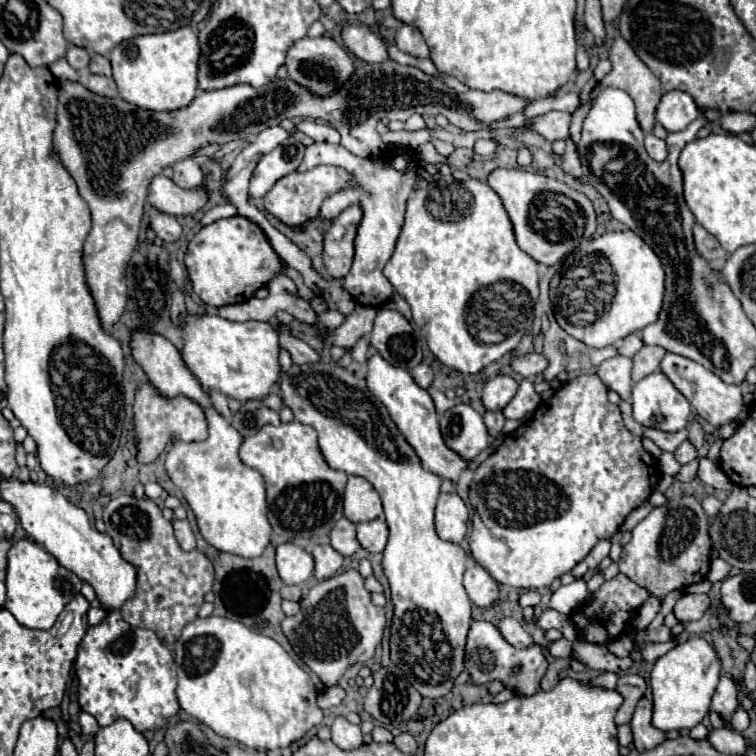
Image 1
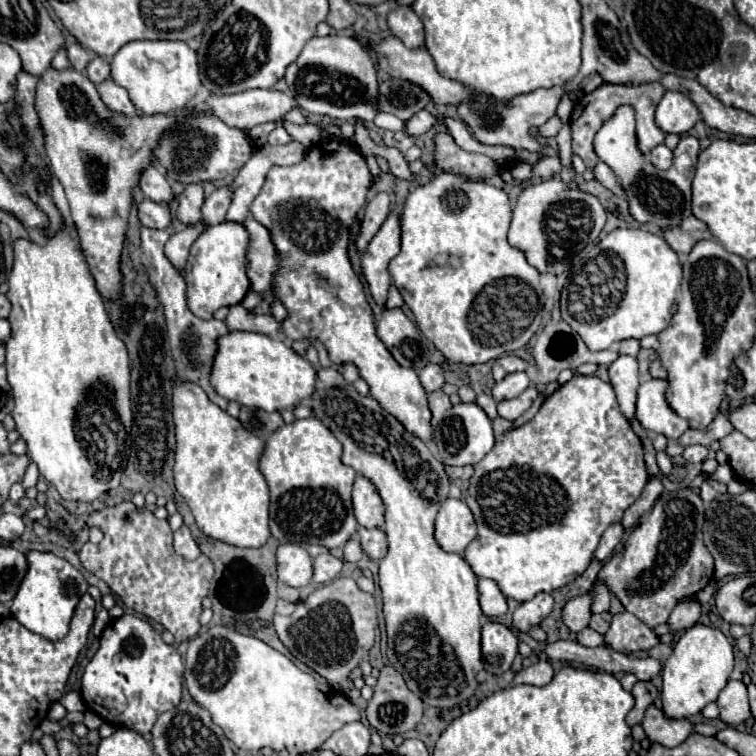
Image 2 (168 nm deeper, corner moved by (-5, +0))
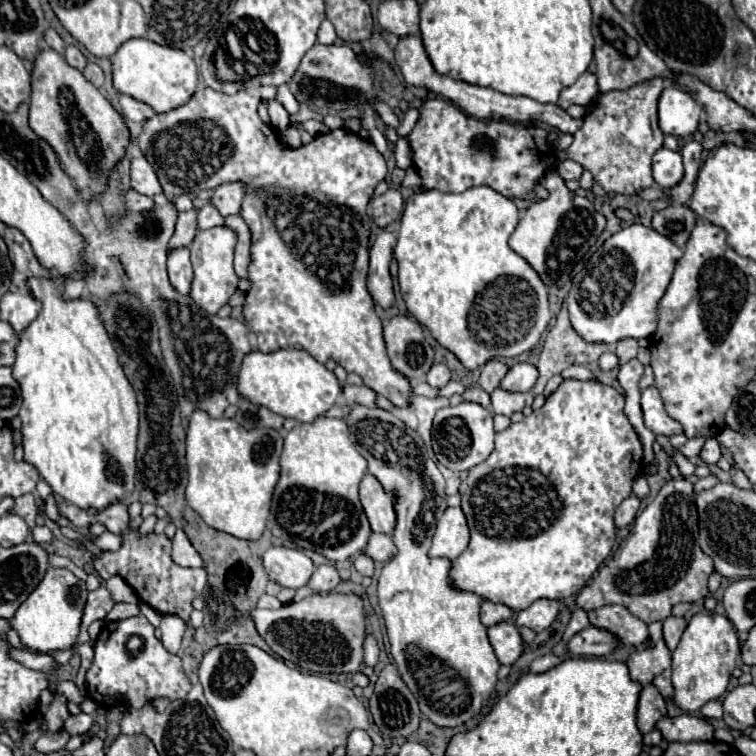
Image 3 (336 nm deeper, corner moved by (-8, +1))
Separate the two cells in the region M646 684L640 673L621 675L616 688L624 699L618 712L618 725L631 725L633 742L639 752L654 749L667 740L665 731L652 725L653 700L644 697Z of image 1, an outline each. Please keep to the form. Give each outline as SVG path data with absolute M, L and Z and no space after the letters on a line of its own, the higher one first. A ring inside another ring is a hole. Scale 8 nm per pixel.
M640 673L619 676L616 689L624 701L618 712L618 725L631 723L635 707L646 691L646 684L645 677Z
M642 696L638 701L637 707L631 720L633 742L635 748L641 751L647 751L658 747L667 740L665 731L657 729L652 725L653 700Z

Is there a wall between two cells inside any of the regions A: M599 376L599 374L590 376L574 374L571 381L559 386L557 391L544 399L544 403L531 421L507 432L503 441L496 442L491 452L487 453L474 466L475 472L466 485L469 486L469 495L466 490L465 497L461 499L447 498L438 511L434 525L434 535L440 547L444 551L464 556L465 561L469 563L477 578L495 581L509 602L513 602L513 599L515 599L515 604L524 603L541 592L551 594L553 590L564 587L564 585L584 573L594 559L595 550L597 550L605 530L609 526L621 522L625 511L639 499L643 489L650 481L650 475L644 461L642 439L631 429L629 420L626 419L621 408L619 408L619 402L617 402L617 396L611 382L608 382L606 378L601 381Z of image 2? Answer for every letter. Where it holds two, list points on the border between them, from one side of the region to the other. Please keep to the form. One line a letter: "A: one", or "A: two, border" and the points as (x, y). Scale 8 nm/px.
A: two, border (464, 497), (463, 500), (472, 513), (477, 529), (475, 537), (464, 549), (464, 555)

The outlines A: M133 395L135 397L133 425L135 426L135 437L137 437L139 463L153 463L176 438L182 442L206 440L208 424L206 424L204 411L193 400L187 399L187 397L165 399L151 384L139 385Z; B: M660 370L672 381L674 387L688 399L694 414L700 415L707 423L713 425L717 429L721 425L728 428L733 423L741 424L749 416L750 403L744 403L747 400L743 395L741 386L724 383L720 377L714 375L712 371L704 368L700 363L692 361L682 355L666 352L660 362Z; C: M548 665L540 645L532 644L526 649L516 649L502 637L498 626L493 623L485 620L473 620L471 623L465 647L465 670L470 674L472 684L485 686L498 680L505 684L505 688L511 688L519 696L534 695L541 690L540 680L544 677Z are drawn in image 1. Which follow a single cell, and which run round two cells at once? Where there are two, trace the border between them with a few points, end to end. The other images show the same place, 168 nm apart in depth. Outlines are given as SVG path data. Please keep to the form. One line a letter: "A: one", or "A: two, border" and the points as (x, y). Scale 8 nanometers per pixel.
A: one
B: one
C: one

